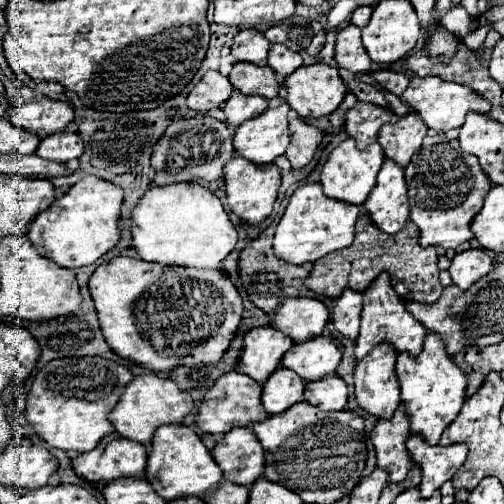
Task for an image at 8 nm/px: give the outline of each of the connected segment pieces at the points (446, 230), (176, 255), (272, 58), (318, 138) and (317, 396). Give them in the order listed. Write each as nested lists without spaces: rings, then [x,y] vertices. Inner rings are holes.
[[[426,135],[422,149],[412,157],[410,165],[404,169],[404,175],[410,201],[410,219],[418,227],[422,247],[442,245],[444,249],[456,249],[460,243],[474,237],[470,231],[470,221],[482,209],[484,197],[492,187],[476,157],[462,153],[456,143],[440,143],[440,135]]]
[[[174,183],[152,187],[132,209],[132,247],[142,261],[216,269],[236,245],[236,229],[220,199],[198,183]]]
[[[272,45],[268,53],[268,65],[282,77],[294,73],[298,67],[304,65],[304,59],[300,53],[288,49],[286,45]]]
[[[302,119],[290,121],[290,133],[292,133],[292,139],[290,139],[286,157],[292,163],[292,169],[302,169],[312,161],[318,145],[322,143],[324,133]]]
[[[326,375],[320,381],[306,383],[304,401],[322,409],[322,411],[340,411],[346,409],[348,389],[338,375]]]

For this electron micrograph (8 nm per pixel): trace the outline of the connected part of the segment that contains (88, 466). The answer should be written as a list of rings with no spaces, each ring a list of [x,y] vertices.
[[[110,433],[96,449],[72,459],[72,469],[78,477],[102,485],[118,477],[142,477],[146,471],[146,459],[148,451],[142,443]]]

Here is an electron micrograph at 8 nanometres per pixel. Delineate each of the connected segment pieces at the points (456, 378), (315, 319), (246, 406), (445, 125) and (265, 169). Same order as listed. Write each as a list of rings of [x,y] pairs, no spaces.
[[[428,333],[422,353],[416,359],[412,359],[408,353],[398,353],[396,377],[402,393],[400,399],[410,419],[410,433],[424,437],[428,445],[436,445],[442,431],[460,413],[466,391],[466,375],[454,365],[452,357],[446,353],[442,339],[436,333]]]
[[[288,297],[274,313],[274,327],[286,333],[294,343],[304,343],[322,335],[328,323],[328,309],[322,301],[310,297]]]
[[[238,371],[222,373],[214,381],[214,385],[206,391],[206,395],[202,397],[202,405],[200,405],[198,413],[196,413],[196,425],[204,433],[224,435],[234,427],[246,427],[250,423],[264,421],[268,417],[268,413],[262,407],[260,395],[262,395],[262,385],[256,383],[252,377],[248,377],[244,373],[238,373]]]
[[[414,75],[408,83],[408,89],[402,93],[402,99],[422,117],[422,121],[426,121],[428,129],[434,129],[434,131],[448,131],[448,129],[462,127],[468,111],[476,111],[476,113],[482,113],[482,115],[486,115],[490,111],[490,103],[486,99],[482,99],[474,91],[466,89],[464,85],[444,81],[440,77],[418,77],[418,75]]]
[[[232,157],[226,163],[224,179],[226,179],[228,205],[240,219],[256,225],[272,213],[272,207],[274,207],[274,201],[276,201],[278,189],[280,189],[280,169],[274,163],[256,165],[252,161],[246,161],[244,157]]]

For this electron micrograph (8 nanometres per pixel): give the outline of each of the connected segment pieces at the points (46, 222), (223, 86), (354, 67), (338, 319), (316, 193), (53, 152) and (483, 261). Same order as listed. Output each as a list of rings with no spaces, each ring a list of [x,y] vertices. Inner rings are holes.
[[[84,177],[70,191],[56,199],[48,209],[38,213],[30,223],[28,237],[36,251],[66,269],[92,265],[120,241],[120,207],[124,193],[118,185],[102,181],[100,177]]]
[[[208,71],[200,81],[198,85],[190,91],[186,103],[190,109],[194,111],[210,111],[210,109],[216,109],[220,107],[224,101],[230,99],[232,95],[232,85],[228,81],[228,77],[220,75],[218,71]]]
[[[350,23],[344,29],[340,29],[334,59],[336,59],[338,67],[348,69],[352,73],[370,71],[372,61],[370,61],[370,57],[366,57],[366,49],[360,41],[360,29],[356,25]]]
[[[346,289],[332,309],[334,327],[344,337],[356,339],[360,329],[360,311],[362,311],[362,293]]]
[[[306,183],[294,191],[286,213],[280,219],[274,235],[274,255],[290,265],[304,265],[322,259],[324,255],[344,249],[354,241],[354,225],[360,215],[358,205],[346,205],[342,201],[332,201],[322,193],[320,183]]]
[[[62,131],[62,133],[54,133],[42,139],[36,149],[36,155],[48,161],[66,163],[70,159],[80,157],[82,151],[84,151],[84,143],[80,141],[80,137],[76,133]]]
[[[468,249],[452,259],[448,271],[452,283],[458,285],[462,291],[466,291],[470,289],[470,285],[480,281],[486,273],[490,273],[490,269],[492,269],[492,259],[484,249]]]

